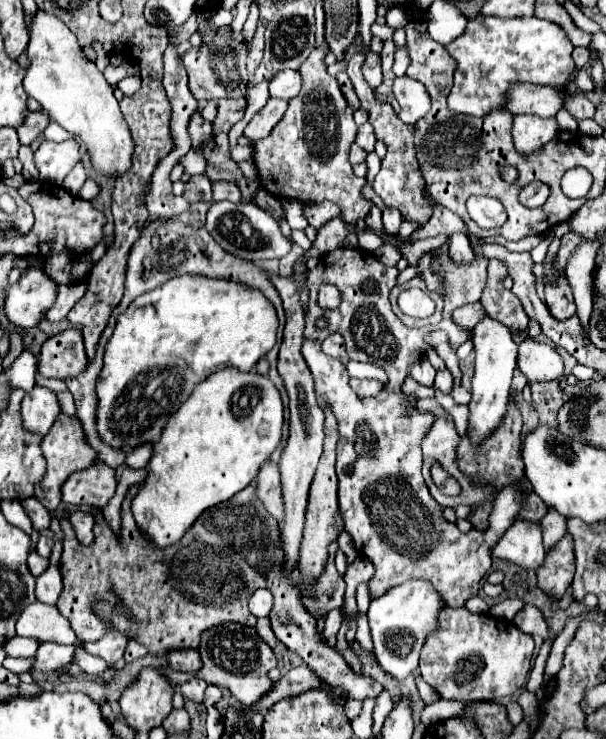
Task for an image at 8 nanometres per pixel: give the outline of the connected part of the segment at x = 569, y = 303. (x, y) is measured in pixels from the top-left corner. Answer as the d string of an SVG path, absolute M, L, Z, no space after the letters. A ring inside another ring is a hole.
M562 278L556 286L546 288L544 290L544 300L546 300L546 306L548 306L550 314L556 320L566 320L576 312L572 290L570 290L566 278Z

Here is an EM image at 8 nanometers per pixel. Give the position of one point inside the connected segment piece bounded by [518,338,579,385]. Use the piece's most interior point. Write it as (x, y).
(538, 361)

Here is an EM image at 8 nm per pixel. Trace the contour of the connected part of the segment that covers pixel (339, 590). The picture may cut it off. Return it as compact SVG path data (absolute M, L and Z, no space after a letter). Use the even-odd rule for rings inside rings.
M330 544L330 558L326 564L324 574L316 582L316 600L306 600L304 606L314 618L326 616L330 610L344 606L344 580L340 578L336 566L334 566L334 554L338 550L338 544Z

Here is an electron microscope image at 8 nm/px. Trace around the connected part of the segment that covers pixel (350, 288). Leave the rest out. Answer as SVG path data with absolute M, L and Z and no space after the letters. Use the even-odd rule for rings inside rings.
M340 246L328 254L324 254L314 270L308 272L308 290L310 290L310 300L308 300L308 312L306 312L306 340L324 340L326 334L330 332L340 332L344 336L348 356L350 360L366 362L372 360L372 364L380 366L386 370L390 376L390 382L386 384L386 390L390 392L400 392L400 384L406 378L406 368L410 368L414 362L418 362L426 348L422 336L424 330L408 330L398 316L392 314L390 308L390 288L394 286L398 270L392 266L384 266L376 256L366 254L362 248L348 248ZM330 282L336 284L342 290L342 304L336 310L322 310L316 302L318 298L318 286ZM318 316L326 316L330 320L330 326L326 330L318 330L314 326Z

